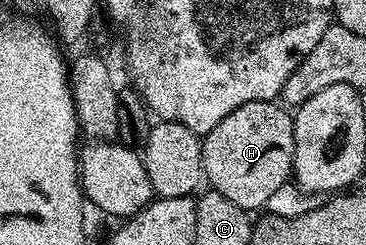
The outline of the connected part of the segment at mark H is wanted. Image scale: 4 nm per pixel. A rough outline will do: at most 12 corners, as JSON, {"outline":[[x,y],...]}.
{"outline":[[277,100],[201,142],[209,188],[261,210],[291,180],[294,118]]}

